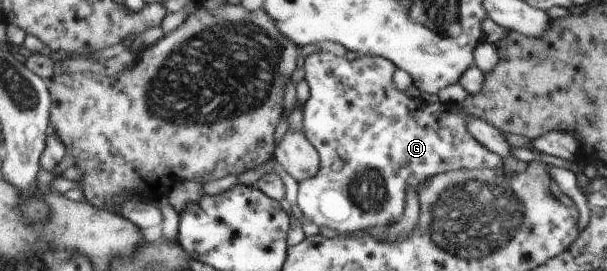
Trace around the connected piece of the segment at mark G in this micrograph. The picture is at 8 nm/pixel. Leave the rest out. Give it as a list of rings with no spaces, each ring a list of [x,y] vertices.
[[[317,49],[310,50],[308,56],[305,58],[305,81],[308,86],[308,100],[305,102],[305,124],[304,134],[308,138],[313,148],[320,154],[320,167],[318,173],[310,179],[299,183],[298,205],[306,219],[318,228],[326,227],[330,230],[336,230],[341,234],[346,234],[349,231],[360,231],[367,233],[370,228],[387,228],[396,222],[402,216],[402,208],[404,208],[404,194],[406,188],[414,188],[415,190],[421,183],[425,183],[427,179],[433,179],[435,175],[441,175],[444,172],[459,170],[464,168],[467,170],[492,170],[493,172],[503,170],[501,158],[496,153],[489,152],[484,145],[478,144],[476,140],[468,132],[466,132],[466,119],[460,106],[452,105],[446,106],[443,103],[434,102],[422,108],[422,124],[432,124],[432,126],[418,126],[416,120],[416,108],[418,104],[412,98],[406,98],[400,90],[394,88],[392,82],[392,74],[396,70],[396,66],[392,61],[381,58],[380,56],[361,56],[354,58],[354,60],[346,60],[345,57],[338,58],[327,52],[321,52]]]

